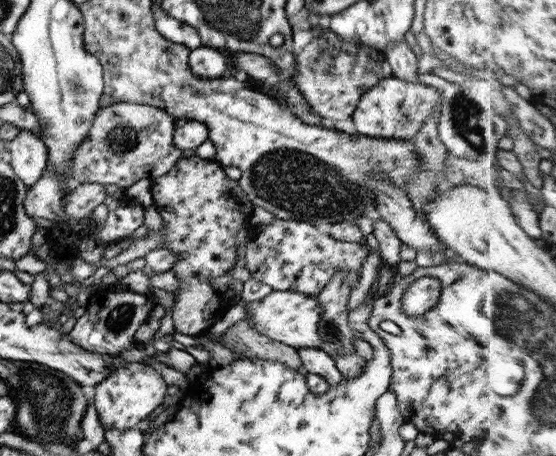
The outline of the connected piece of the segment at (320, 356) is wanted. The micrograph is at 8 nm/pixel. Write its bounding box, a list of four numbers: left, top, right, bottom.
[293,347,344,388]

